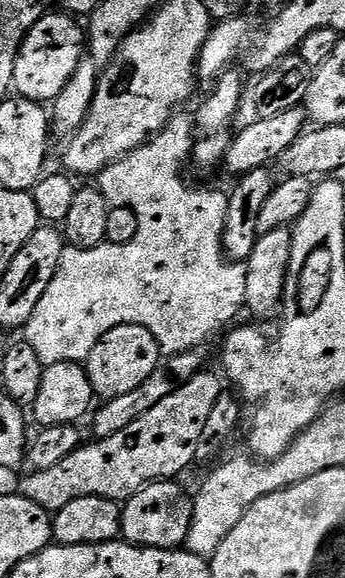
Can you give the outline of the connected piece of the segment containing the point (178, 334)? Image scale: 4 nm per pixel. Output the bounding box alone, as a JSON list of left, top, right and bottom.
[23,113,247,368]

